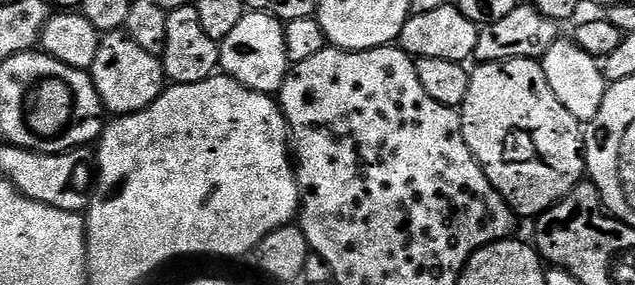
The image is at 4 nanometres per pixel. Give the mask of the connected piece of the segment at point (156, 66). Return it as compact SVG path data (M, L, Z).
M123 31L101 36L90 76L100 96L101 105L112 115L142 111L159 99L166 88L163 60L138 47L138 43L134 43L134 39L130 39L130 35Z

